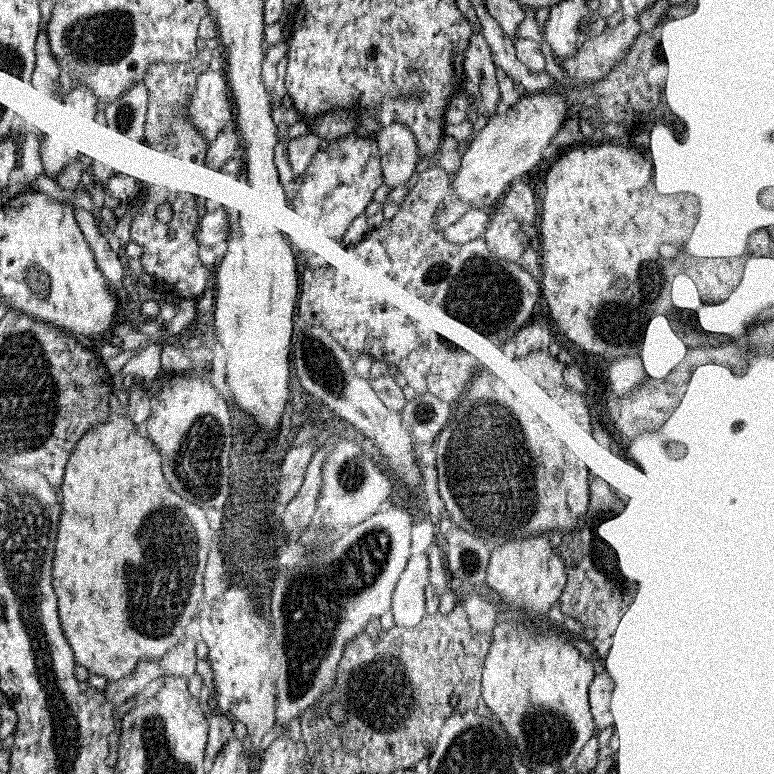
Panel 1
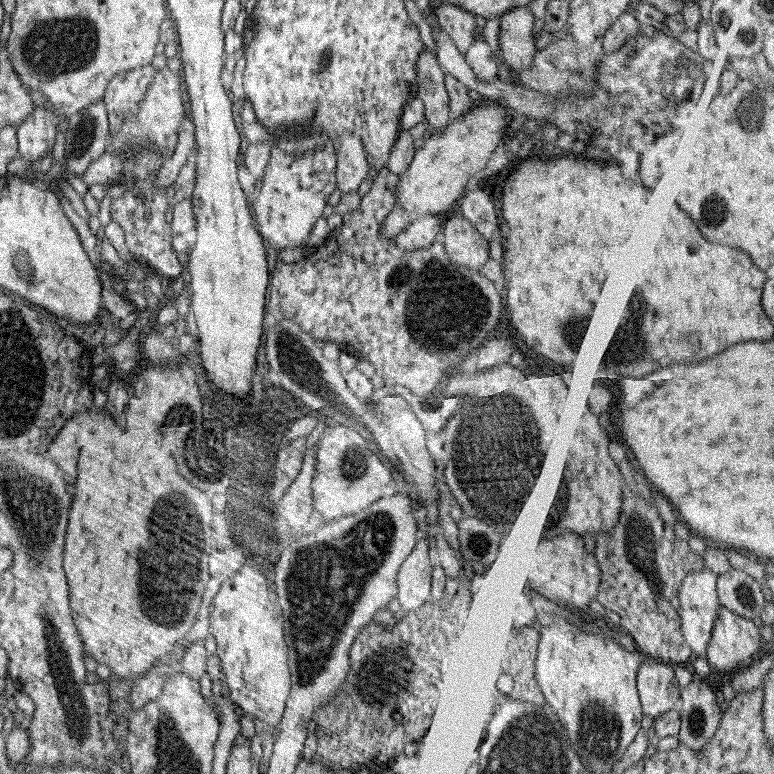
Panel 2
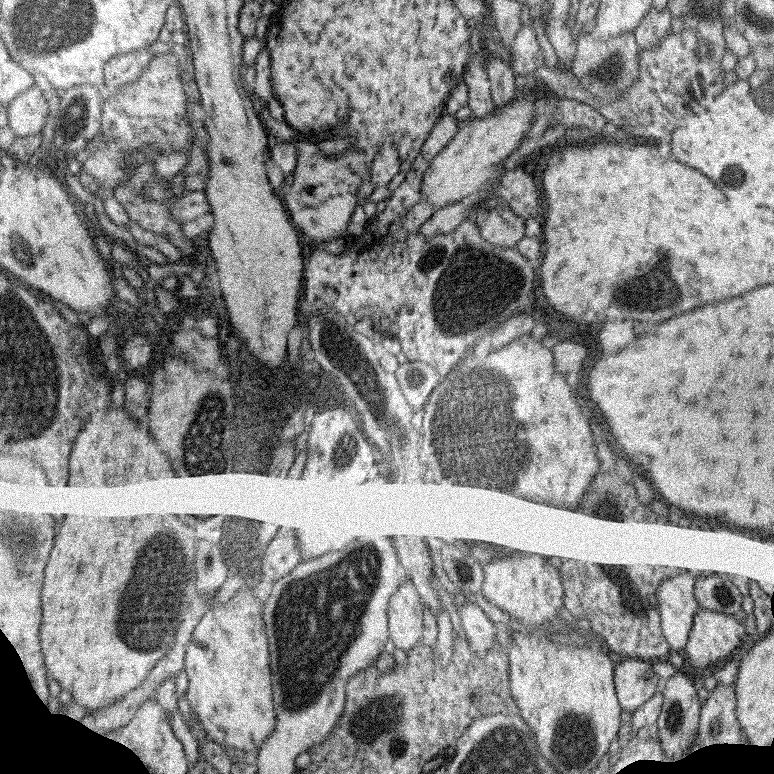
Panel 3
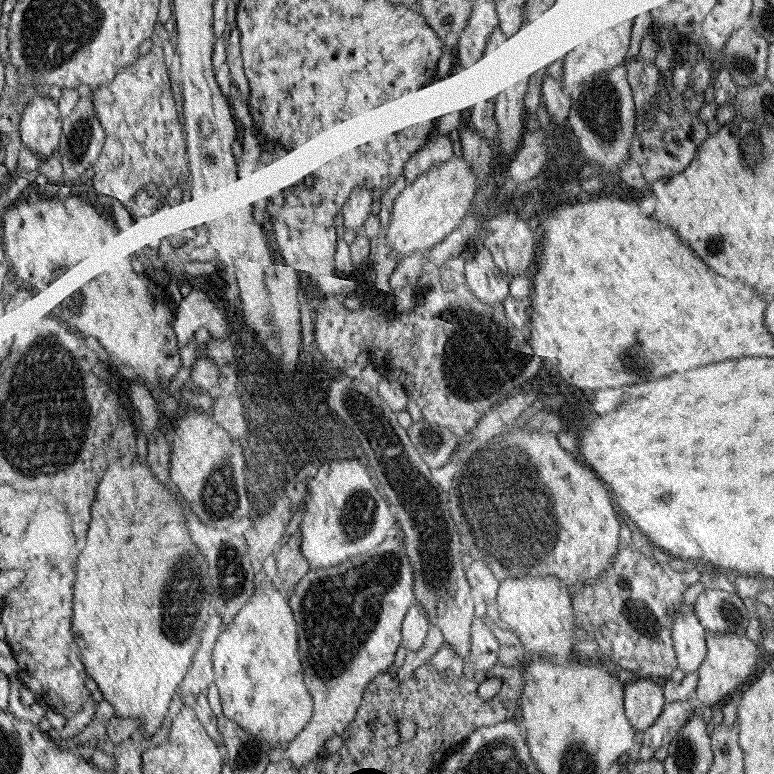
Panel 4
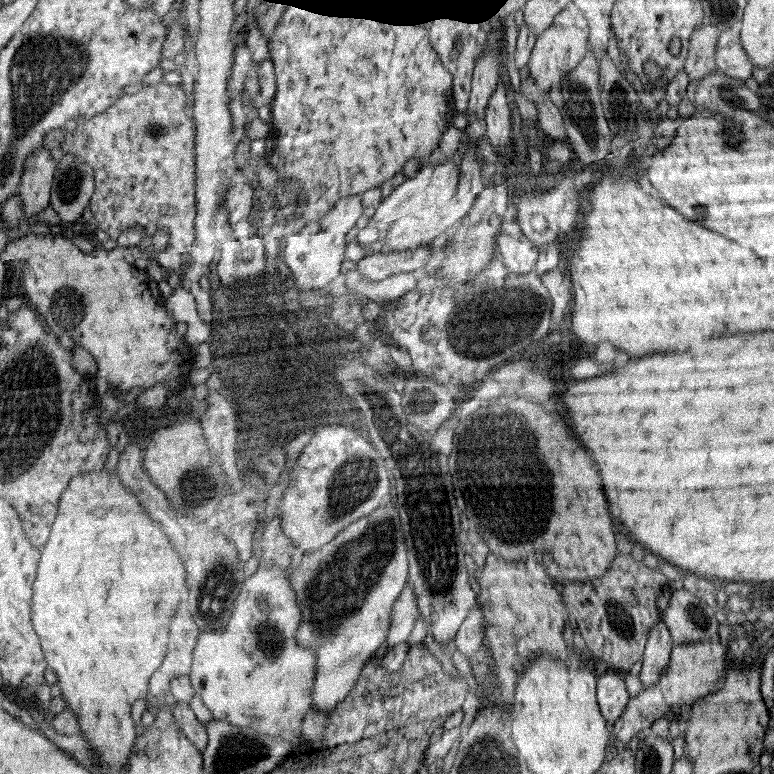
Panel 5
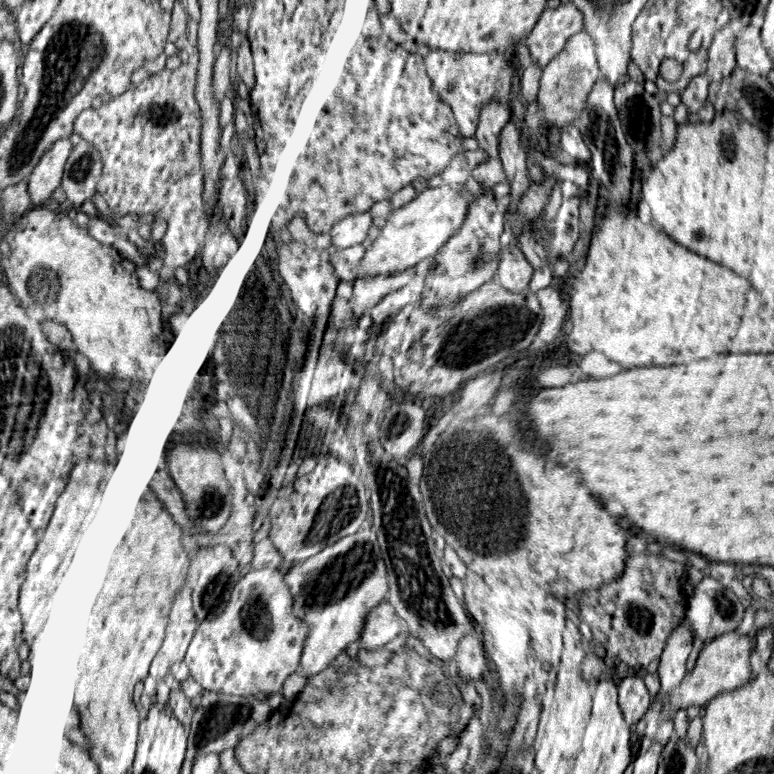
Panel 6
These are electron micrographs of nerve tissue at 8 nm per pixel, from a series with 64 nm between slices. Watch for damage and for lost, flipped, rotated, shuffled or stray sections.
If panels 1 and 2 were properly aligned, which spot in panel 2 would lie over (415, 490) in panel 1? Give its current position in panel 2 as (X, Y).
(422, 475)

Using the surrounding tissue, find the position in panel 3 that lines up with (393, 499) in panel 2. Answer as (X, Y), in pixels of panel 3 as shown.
(380, 476)

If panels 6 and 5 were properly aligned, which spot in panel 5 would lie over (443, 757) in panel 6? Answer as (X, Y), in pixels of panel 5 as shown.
(433, 752)

